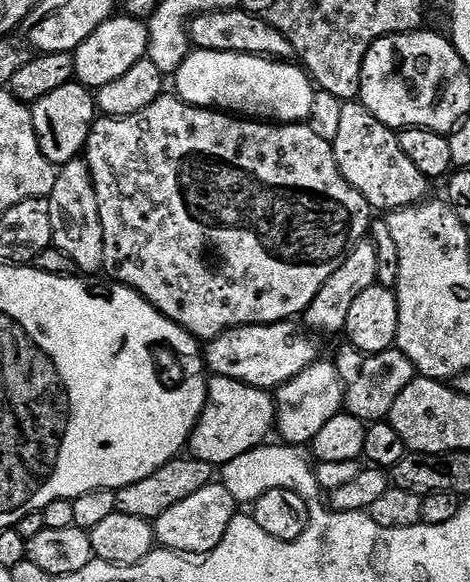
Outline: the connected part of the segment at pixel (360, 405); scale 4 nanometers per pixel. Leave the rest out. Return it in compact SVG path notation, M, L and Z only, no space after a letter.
M350 344L344 346L344 350L337 358L337 365L340 380L346 387L346 413L360 418L365 424L386 419L401 392L416 381L416 366L398 348L364 357L354 346Z

